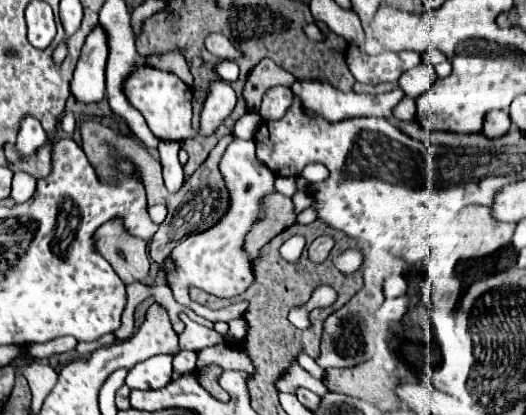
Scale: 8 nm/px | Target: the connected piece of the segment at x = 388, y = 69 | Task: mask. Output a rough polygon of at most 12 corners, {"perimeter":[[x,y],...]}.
{"perimeter":[[347,51],[347,65],[363,85],[397,83],[421,63],[417,51]]}

